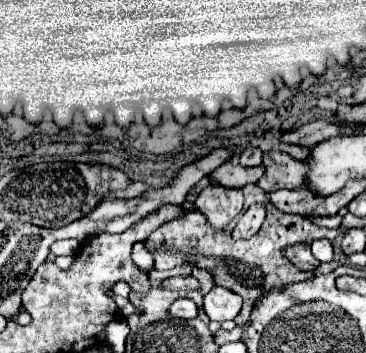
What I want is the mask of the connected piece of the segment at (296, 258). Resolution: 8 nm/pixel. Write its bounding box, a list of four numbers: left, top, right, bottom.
[287,244,319,270]

